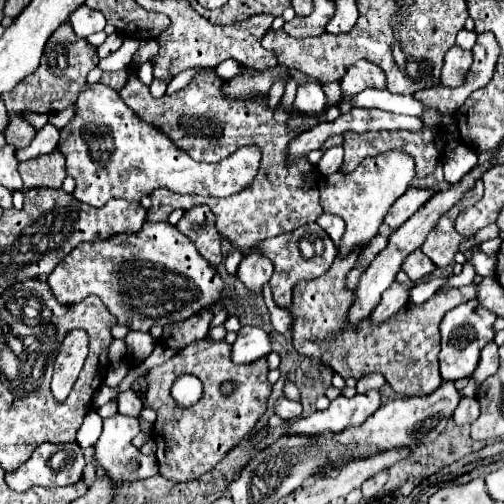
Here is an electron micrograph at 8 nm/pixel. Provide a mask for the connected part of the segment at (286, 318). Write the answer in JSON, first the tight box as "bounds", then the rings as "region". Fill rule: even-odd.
{"bounds":[262,286,294,336],"region":[[[264,286],[262,296],[264,296],[264,302],[266,302],[268,310],[270,310],[270,320],[272,320],[274,330],[276,330],[278,334],[290,336],[290,332],[292,332],[292,324],[294,324],[294,316],[292,316],[288,310],[282,310],[282,308],[278,308],[278,306],[274,304],[274,300],[272,300],[272,292],[270,292],[268,286]]]}

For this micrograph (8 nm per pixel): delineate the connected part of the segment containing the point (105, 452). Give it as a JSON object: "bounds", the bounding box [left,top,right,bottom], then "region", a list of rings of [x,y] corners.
{"bounds":[96,414,158,484],"region":[[[116,414],[114,418],[104,420],[104,430],[102,436],[98,438],[96,444],[96,462],[106,468],[106,472],[110,472],[110,476],[114,476],[114,480],[118,480],[118,484],[124,482],[136,482],[136,480],[144,480],[150,476],[156,476],[158,468],[156,468],[156,458],[154,456],[144,456],[134,444],[132,438],[140,432],[140,424],[136,418],[130,416],[122,416]]]}

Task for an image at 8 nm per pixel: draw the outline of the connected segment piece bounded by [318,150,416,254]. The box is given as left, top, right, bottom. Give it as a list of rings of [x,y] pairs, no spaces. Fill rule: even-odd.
[[[390,150],[374,158],[366,158],[350,174],[336,172],[318,180],[320,204],[324,212],[338,214],[346,222],[346,232],[338,246],[340,254],[350,252],[354,246],[368,244],[368,240],[378,234],[378,226],[382,224],[388,208],[394,204],[396,198],[400,198],[410,188],[414,176],[416,176],[414,158],[410,154],[402,154],[400,150]]]

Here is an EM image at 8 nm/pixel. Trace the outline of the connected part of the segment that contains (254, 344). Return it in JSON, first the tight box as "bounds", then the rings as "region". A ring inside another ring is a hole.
{"bounds":[232,326,272,364],"region":[[[242,326],[236,342],[232,344],[232,360],[236,364],[248,364],[272,352],[270,336],[258,326]]]}

